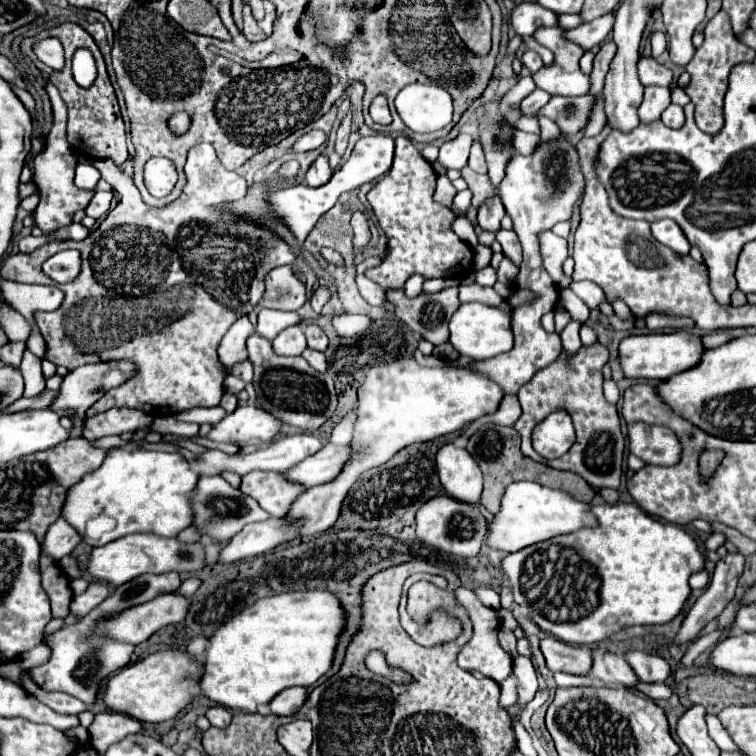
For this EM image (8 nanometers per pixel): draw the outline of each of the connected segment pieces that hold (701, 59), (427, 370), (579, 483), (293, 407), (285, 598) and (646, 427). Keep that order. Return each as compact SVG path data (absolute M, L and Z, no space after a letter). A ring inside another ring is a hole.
M719 10L707 22L705 42L701 48L697 48L695 58L687 66L687 72L691 74L691 82L687 84L685 92L695 106L695 122L703 132L715 134L715 132L719 132L719 128L723 128L723 96L727 92L727 76L729 76L733 66L737 66L745 60L753 62L753 56L755 54L751 48L743 46L741 42L737 42L737 38L733 38L733 30L731 30L731 22L727 18L727 12Z
M409 356L369 368L359 388L359 422L353 436L353 442L363 444L363 454L353 458L353 462L347 464L333 482L313 486L295 500L289 516L305 522L301 536L323 532L335 524L341 504L361 472L385 464L393 454L409 444L429 442L463 430L477 418L497 412L501 398L503 390L499 390L495 382L483 378L477 370L449 362L441 366L421 366L413 356Z
M487 424L485 430L479 430L475 436L471 436L469 446L467 446L469 454L477 460L477 464L483 470L485 476L485 488L481 494L481 504L491 512L497 514L499 506L501 506L501 496L503 490L511 484L511 482L519 482L519 480L531 480L531 482L539 482L543 486L549 488L561 488L569 494L573 494L575 498L583 500L583 502L591 502L593 496L597 494L583 478L579 478L575 472L563 472L563 470L555 470L549 466L543 466L539 462L533 462L531 458L525 458L519 450L519 434L515 434L515 428L507 428L507 426L495 426L495 424Z
M307 324L305 334L299 326L285 328L273 340L273 348L271 348L271 342L267 338L253 332L247 338L247 350L249 350L249 358L255 366L253 386L255 386L255 392L257 392L257 404L263 410L281 418L285 424L293 424L293 426L299 426L299 428L309 430L309 432L313 432L321 424L325 424L337 408L337 394L335 394L333 378L331 378L329 372L325 372L327 370L327 360L325 360L325 354L321 354L321 352L327 350L327 344L329 344L329 338L317 324ZM305 336L307 336L307 344L305 344ZM307 362L315 370L311 370L311 366L307 366ZM317 370L325 372L325 374L319 374Z
M299 590L263 598L233 616L209 638L201 692L211 702L225 708L257 712L257 706L271 702L281 690L291 686L313 686L325 672L329 672L343 630L345 610L339 598L329 590Z
M645 422L629 424L629 450L647 464L673 466L679 462L679 440L663 426L651 426Z

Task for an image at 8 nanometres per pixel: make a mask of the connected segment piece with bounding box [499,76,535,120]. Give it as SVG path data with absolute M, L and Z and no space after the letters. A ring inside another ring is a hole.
M531 76L519 78L519 82L501 98L501 102L499 102L499 116L503 116L507 120L507 116L511 114L511 106L517 106L527 94L531 94L531 90L535 90L533 78Z

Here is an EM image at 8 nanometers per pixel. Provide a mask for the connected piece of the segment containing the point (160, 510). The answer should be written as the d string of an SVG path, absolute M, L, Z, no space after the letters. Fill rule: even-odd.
M113 448L99 470L87 474L75 484L65 500L63 516L91 546L105 546L117 538L137 532L155 532L159 536L177 536L191 526L191 490L199 474L191 470L189 460L179 452L143 452Z

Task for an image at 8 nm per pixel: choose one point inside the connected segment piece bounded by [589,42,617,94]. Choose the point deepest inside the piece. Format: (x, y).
(605, 55)

